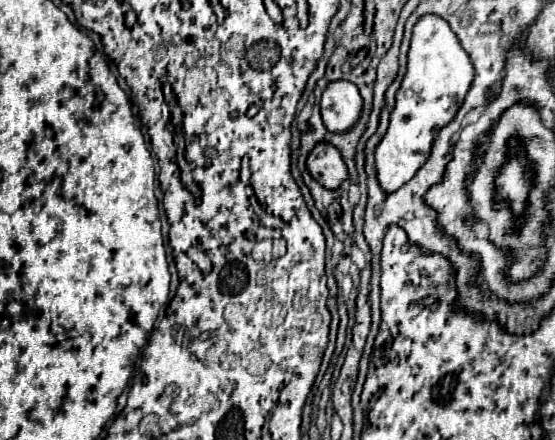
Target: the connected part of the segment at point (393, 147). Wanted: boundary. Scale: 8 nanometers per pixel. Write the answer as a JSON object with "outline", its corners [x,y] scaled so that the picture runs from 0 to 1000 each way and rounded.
{"outline":[[[760,36],[746,59],[735,159],[714,214],[714,245],[706,250],[699,300],[677,336],[681,414],[695,436],[710,436],[732,418],[771,364],[789,300],[822,264],[850,182],[850,136],[807,50],[793,36]]]}

